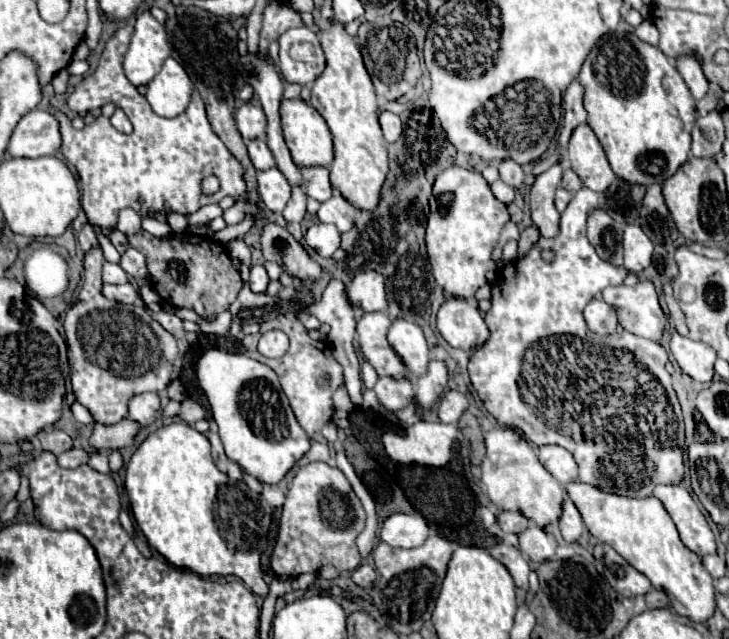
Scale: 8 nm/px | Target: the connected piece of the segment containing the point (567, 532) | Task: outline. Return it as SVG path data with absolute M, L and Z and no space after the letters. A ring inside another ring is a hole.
M566 499L564 501L564 507L562 507L560 531L562 531L564 541L568 541L568 543L578 541L582 537L582 533L584 533L584 521L582 521L576 505L570 499Z

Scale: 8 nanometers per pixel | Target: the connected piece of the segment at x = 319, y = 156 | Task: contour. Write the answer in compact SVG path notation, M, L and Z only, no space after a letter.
M284 99L280 105L282 115L282 129L286 145L292 153L292 159L298 167L328 167L334 159L334 145L330 129L326 127L326 121L314 107L304 103L302 99Z

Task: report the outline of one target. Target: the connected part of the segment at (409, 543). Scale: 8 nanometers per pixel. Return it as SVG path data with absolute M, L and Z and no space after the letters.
M394 513L382 523L380 539L392 547L420 547L428 539L428 523L418 513Z

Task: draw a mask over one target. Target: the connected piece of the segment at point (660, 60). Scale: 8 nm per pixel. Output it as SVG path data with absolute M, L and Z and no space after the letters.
M618 31L604 35L590 55L586 57L582 71L578 75L584 85L584 107L588 111L588 125L596 133L600 145L606 151L612 171L630 185L650 187L654 183L664 183L670 179L680 165L686 163L692 143L692 127L696 121L696 101L680 77L674 63L654 45L640 41L634 33Z

